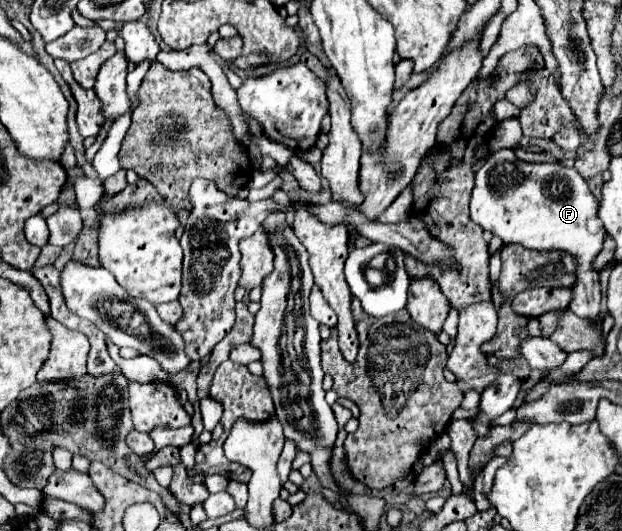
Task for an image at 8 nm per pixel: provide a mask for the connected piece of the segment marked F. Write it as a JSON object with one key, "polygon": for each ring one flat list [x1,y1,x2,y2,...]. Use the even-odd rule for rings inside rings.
{"polygon":[[511,148,493,152,475,176,471,196,471,220,499,236,505,244,521,244,529,250,565,250,577,258,577,282,569,308,601,326,599,274,591,266,601,250,605,228,597,218,599,202,591,196,585,178,575,168,553,164,529,164,517,160]]}

